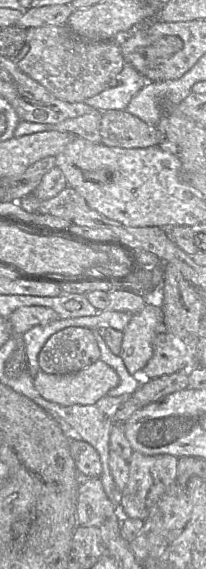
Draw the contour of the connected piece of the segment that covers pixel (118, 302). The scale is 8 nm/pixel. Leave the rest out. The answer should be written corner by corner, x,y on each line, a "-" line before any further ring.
91,291
87,300
98,311
120,311
137,313
145,306
145,298
127,291

